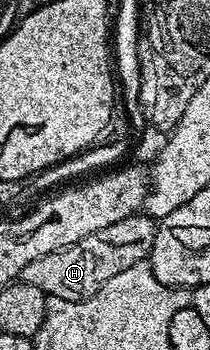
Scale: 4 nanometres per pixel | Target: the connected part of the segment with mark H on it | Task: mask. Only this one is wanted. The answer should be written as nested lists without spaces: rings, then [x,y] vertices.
[[[144,213],[123,217],[123,221],[115,221],[115,225],[99,229],[99,233],[83,237],[83,241],[75,241],[55,253],[47,253],[47,257],[31,261],[21,271],[20,280],[42,289],[47,297],[60,297],[75,302],[85,300],[97,293],[116,274],[150,258],[157,226],[158,224]]]

